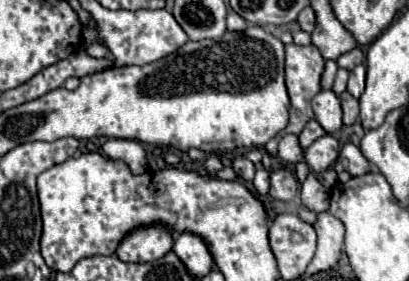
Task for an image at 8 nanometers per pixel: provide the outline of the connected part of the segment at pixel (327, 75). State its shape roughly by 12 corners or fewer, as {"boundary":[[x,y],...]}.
{"boundary":[[325,63],[325,71],[321,75],[321,87],[331,89],[337,63]]}

